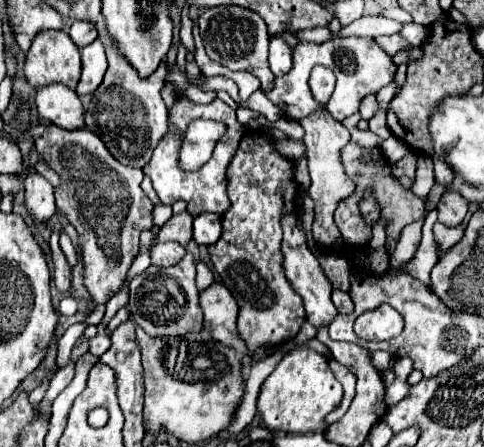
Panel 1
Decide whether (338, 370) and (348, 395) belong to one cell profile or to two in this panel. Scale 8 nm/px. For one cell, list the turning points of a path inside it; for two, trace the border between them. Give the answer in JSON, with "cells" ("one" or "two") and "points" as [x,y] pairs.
{"cells":"one","points":[[345,381]]}

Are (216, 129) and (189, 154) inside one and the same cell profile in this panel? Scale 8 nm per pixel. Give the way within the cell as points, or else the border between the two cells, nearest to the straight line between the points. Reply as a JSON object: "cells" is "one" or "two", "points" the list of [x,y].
{"cells":"one","points":[[202,143]]}

